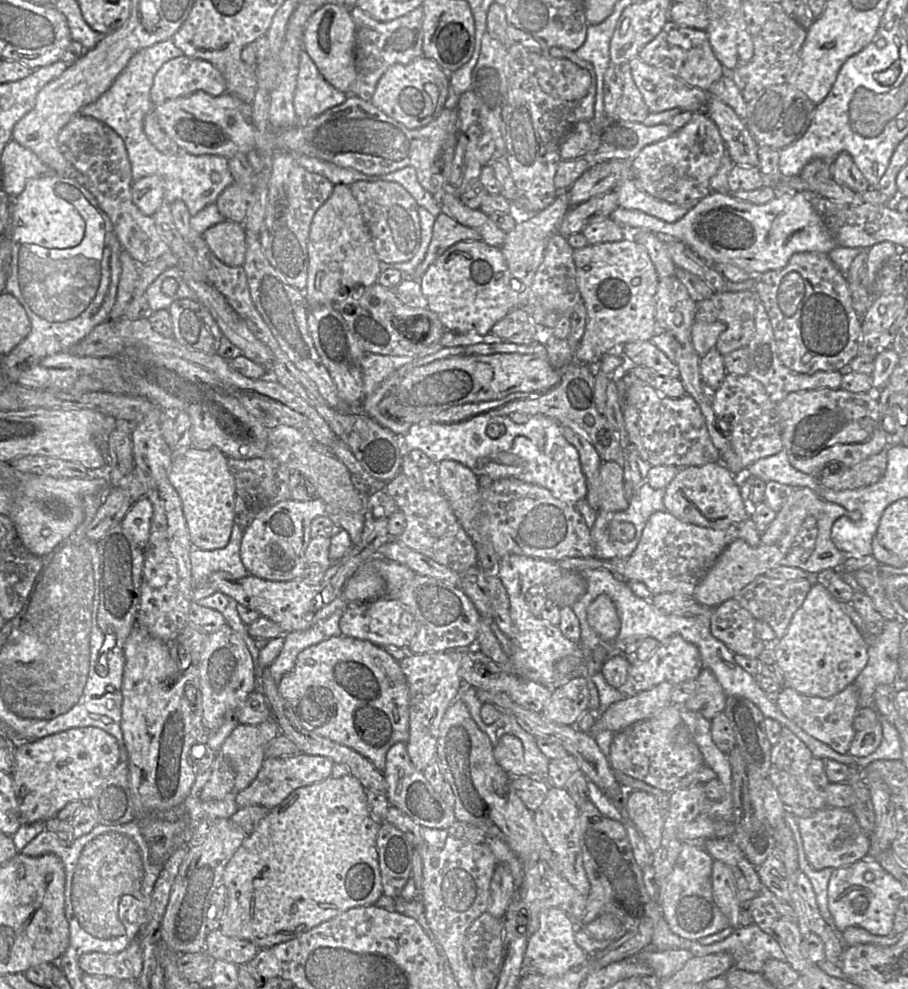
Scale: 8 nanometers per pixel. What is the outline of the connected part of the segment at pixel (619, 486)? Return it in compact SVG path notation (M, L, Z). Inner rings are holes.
M614 461L603 462L599 476L600 510L617 512L628 508L624 484L623 465Z

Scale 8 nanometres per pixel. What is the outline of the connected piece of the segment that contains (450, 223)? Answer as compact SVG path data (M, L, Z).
M445 212L440 213L436 217L432 239L423 261L416 267L413 275L406 277L420 279L429 265L441 256L449 247L459 241L479 239L481 239L481 237L475 229L459 223Z

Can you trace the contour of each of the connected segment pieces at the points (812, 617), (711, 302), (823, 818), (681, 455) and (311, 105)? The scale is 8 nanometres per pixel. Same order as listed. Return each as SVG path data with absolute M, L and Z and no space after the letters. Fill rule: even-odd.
M814 582L803 604L793 618L782 638L770 645L774 658L784 676L784 685L799 693L831 697L855 682L868 662L868 647L862 634L851 618L843 611L840 602L821 584Z
M753 290L743 291L723 291L716 292L710 299L703 300L696 303L696 322L715 322L720 321L725 324L725 330L720 334L715 348L723 355L730 354L731 352L746 347L752 340L755 334L755 313L757 303L760 301L757 293Z
M826 806L814 810L810 816L798 818L798 826L806 858L816 870L845 867L869 855L870 837L850 808Z
M621 372L621 379L625 385L624 420L629 442L636 448L638 455L643 460L653 467L674 465L680 468L721 462L720 452L709 436L705 418L694 398L689 395L681 398L661 395L649 383L639 379L631 372Z
M303 49L300 52L293 107L298 123L317 117L329 108L343 103L348 95L333 87L319 72Z

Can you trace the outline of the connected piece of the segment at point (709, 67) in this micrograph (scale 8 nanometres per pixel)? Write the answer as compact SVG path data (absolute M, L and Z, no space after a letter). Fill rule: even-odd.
M668 19L661 32L638 53L641 60L658 67L689 85L708 91L724 74L725 68L716 57L707 30L683 26Z

